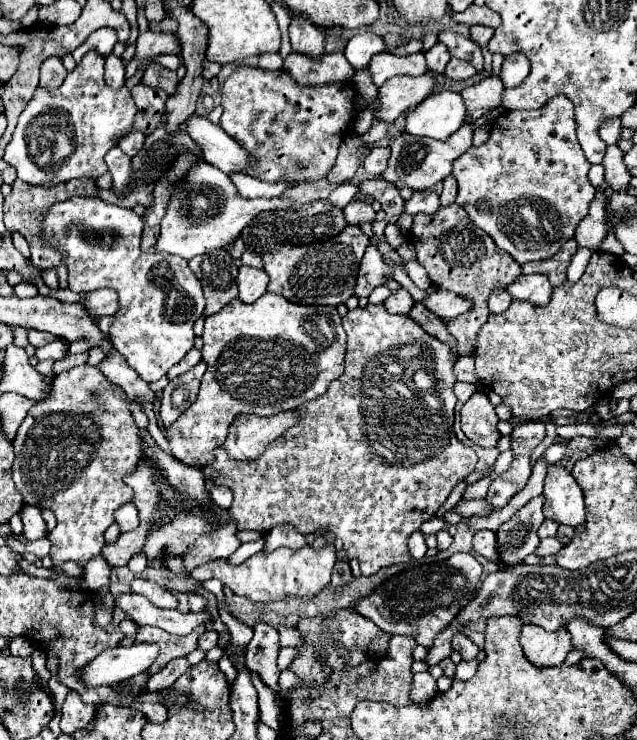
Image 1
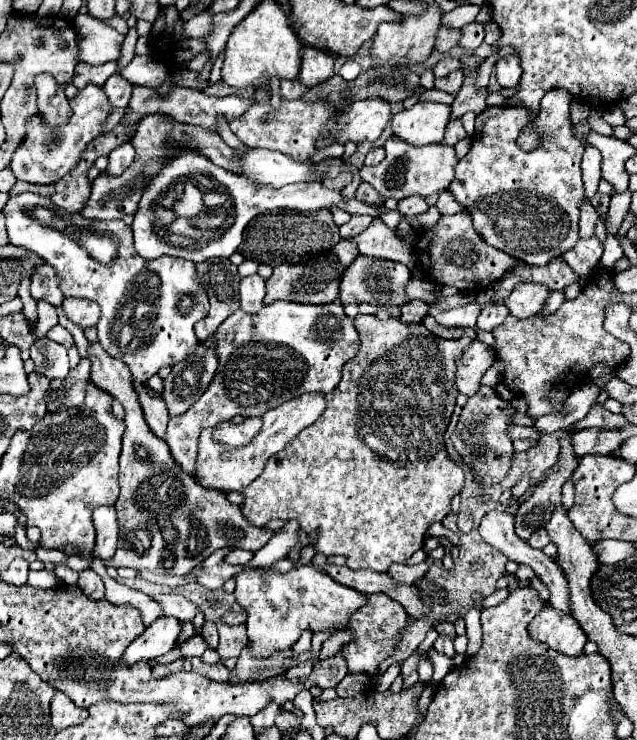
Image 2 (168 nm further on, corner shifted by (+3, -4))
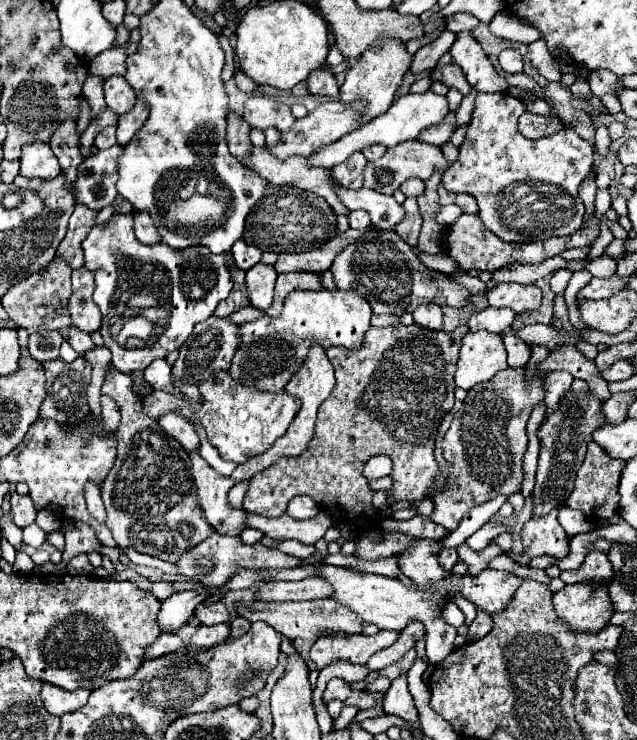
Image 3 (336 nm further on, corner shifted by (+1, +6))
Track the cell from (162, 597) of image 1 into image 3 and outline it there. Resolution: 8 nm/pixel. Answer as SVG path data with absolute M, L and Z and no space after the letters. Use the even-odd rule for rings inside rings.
M216 602L216 604L212 604L212 606L198 606L196 608L196 616L198 616L198 620L200 620L200 624L204 624L204 626L214 626L214 624L224 624L224 622L228 622L228 618L230 618L230 612L228 612L228 608L222 604L222 602Z

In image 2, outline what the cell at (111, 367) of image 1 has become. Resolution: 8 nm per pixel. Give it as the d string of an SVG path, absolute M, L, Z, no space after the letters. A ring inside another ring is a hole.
M134 386L134 390L136 390L138 400L140 400L140 406L142 406L142 410L144 410L146 424L150 426L150 430L152 430L158 438L164 438L164 434L166 434L166 424L168 424L168 408L166 408L164 400L150 396L144 386Z

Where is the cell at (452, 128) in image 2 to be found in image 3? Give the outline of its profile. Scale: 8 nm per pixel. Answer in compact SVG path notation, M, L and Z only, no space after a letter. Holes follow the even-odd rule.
M448 112L448 116L440 124L426 128L426 132L420 132L418 140L426 142L426 144L442 146L454 134L454 130L456 130L456 118L454 118L454 112Z

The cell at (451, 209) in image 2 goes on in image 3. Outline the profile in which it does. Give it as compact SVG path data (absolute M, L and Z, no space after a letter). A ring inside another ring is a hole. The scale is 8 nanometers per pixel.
M458 194L458 196L456 196L456 204L458 204L464 212L468 212L468 214L476 214L476 212L478 212L478 204L476 204L474 196L470 196L470 194Z

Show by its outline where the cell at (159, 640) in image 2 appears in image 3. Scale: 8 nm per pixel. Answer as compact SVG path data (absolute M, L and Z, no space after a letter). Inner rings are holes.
M200 586L196 590L176 592L174 596L166 598L162 602L162 608L160 608L160 614L158 614L158 624L160 624L162 632L180 630L192 618L192 610L202 600L206 600L206 596L210 592L212 592L212 586Z

